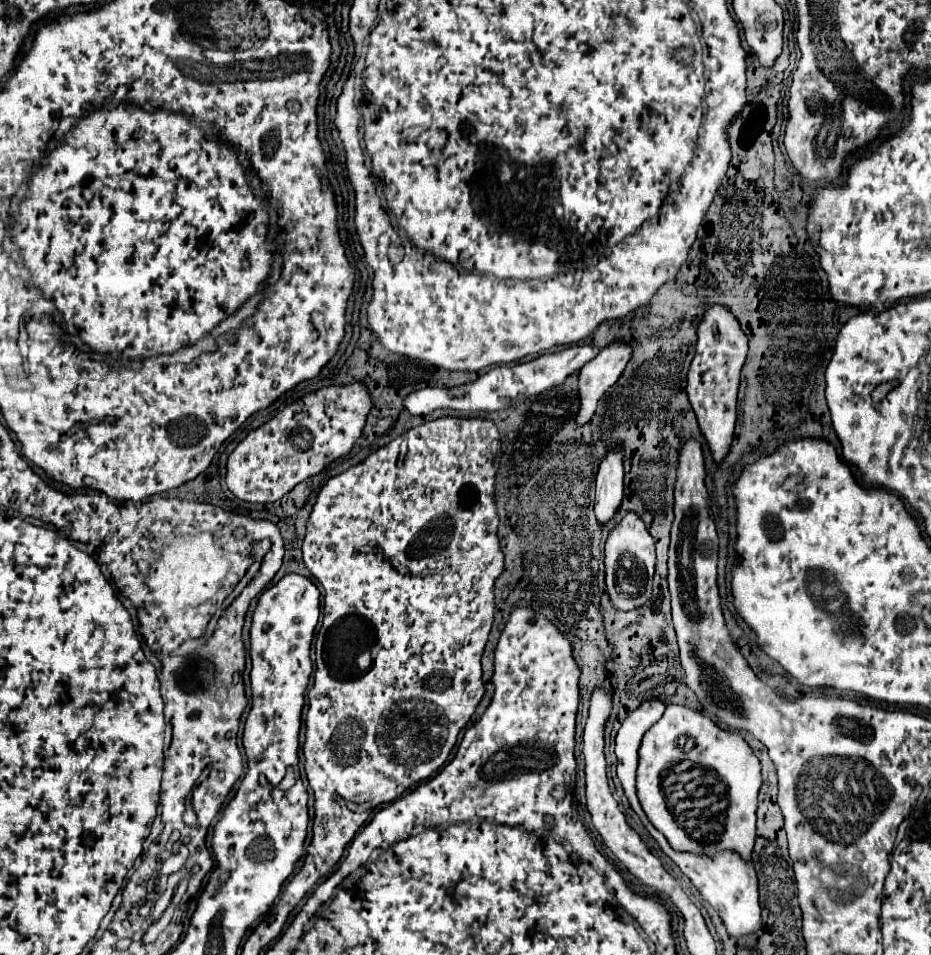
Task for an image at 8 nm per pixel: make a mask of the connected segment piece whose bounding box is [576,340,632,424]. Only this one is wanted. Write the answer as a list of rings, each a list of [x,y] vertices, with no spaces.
[[[614,340],[580,370],[580,382],[578,382],[580,410],[576,414],[578,424],[590,422],[592,414],[596,412],[598,400],[622,376],[630,356],[632,356],[632,346],[626,344],[624,340]]]

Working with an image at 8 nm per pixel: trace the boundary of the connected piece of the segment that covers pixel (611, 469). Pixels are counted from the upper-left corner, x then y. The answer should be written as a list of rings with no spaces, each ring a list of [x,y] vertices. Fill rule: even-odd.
[[[616,446],[614,450],[606,452],[600,470],[596,474],[596,502],[594,512],[600,524],[608,522],[620,508],[624,496],[624,468],[622,468],[624,450]]]

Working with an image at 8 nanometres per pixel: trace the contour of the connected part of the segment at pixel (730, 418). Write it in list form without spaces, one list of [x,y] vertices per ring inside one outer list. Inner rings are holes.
[[[712,304],[700,324],[698,324],[698,340],[696,340],[696,356],[688,370],[686,392],[692,404],[692,410],[698,418],[700,430],[708,440],[712,456],[720,462],[730,448],[734,422],[736,422],[736,396],[740,384],[740,370],[746,362],[748,354],[748,336],[742,332],[738,318],[730,308],[722,304]]]

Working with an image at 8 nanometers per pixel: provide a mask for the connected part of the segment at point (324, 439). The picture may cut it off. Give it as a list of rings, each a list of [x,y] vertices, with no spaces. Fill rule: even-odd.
[[[362,382],[328,386],[288,404],[270,422],[252,430],[228,456],[226,486],[244,502],[276,502],[304,478],[348,454],[360,438],[372,400]]]

